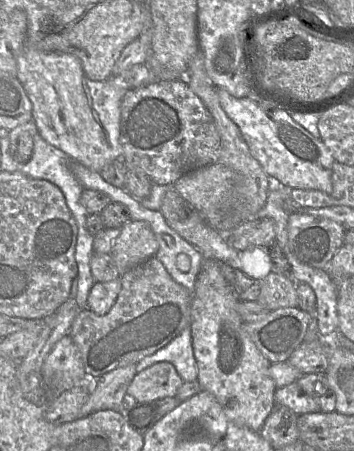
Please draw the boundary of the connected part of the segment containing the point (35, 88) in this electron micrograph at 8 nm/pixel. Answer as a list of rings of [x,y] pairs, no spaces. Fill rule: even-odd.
[[[26,40],[17,58],[17,78],[32,103],[32,120],[38,134],[47,143],[64,152],[71,160],[98,173],[108,162],[122,158],[119,143],[121,101],[129,90],[125,83],[116,82],[111,77],[92,81],[85,76],[80,60],[74,55],[28,47]]]

